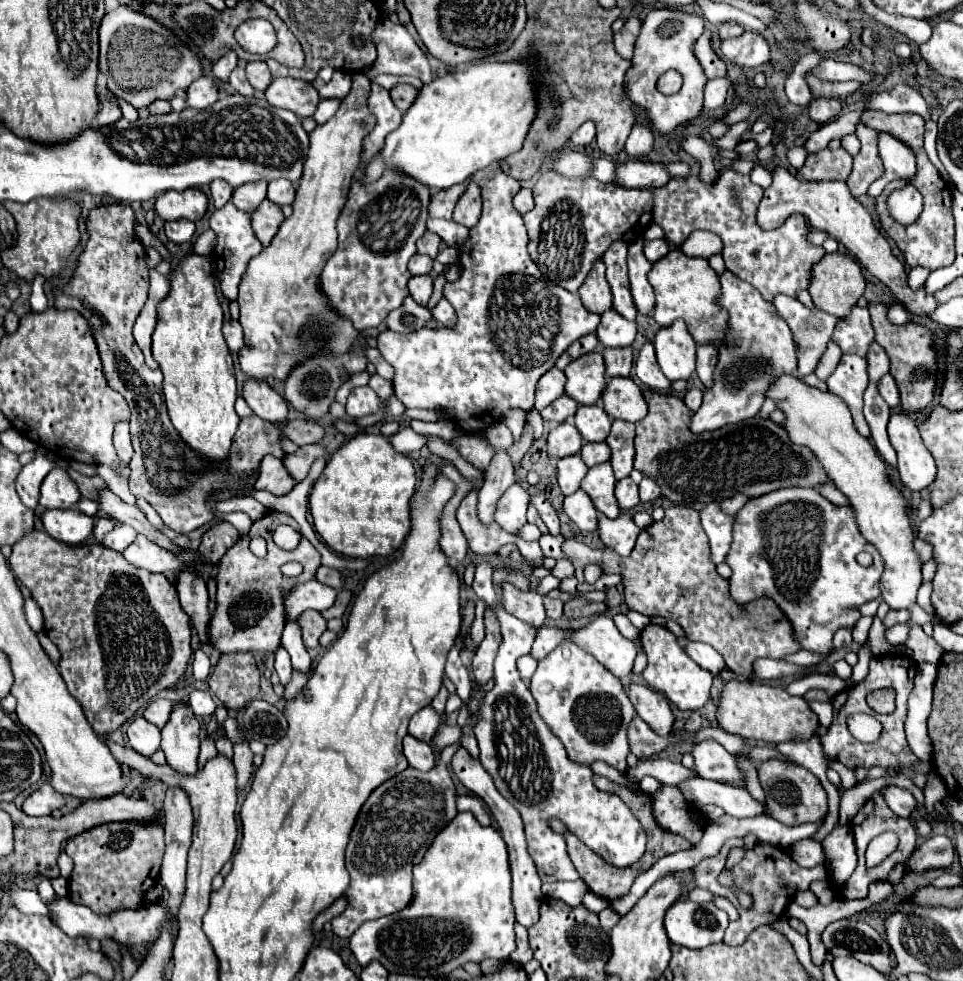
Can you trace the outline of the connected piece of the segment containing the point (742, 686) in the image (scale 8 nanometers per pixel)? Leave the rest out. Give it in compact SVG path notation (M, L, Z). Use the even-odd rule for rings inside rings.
M737 679L727 681L721 693L717 721L719 727L727 733L741 735L747 741L765 741L765 743L809 739L819 729L819 717L809 709L809 703L803 697L793 697L783 687L759 685Z

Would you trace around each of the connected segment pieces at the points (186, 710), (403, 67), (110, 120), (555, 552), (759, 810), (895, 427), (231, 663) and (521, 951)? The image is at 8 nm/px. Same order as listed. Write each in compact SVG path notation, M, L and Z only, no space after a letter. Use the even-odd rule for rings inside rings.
M185 701L175 703L171 717L161 733L161 749L165 751L167 765L171 765L179 773L197 773L199 723Z
M383 19L381 23L377 23L371 41L375 43L379 55L373 67L365 71L367 77L373 77L377 73L391 73L413 75L419 77L423 83L429 83L433 79L425 53L417 47L413 37L401 23Z
M103 103L99 113L97 113L97 127L107 127L113 125L115 121L121 119L121 109L117 107L117 103Z
M547 533L547 535L541 535L541 539L539 539L539 545L541 545L543 557L567 559L567 555L561 551L561 545L563 545L563 541L565 541L565 537L563 537L563 535L557 535L557 537L551 537L549 533Z
M697 777L687 783L681 783L679 789L683 789L685 797L689 797L689 801L693 801L693 807L697 809L701 809L707 803L713 803L713 805L719 805L727 815L737 819L757 817L765 813L765 805L753 799L743 785L733 787L733 785L705 781Z
M893 413L887 425L889 441L897 451L897 469L901 481L911 491L921 491L937 477L937 465L931 451L923 445L915 421L907 413Z
M249 651L221 655L209 677L215 697L231 711L241 711L259 693L261 673Z
M515 923L515 935L517 935L517 949L513 951L511 959L521 963L521 965L525 965L525 963L533 959L533 951L531 951L531 947L527 943L527 929L523 925Z

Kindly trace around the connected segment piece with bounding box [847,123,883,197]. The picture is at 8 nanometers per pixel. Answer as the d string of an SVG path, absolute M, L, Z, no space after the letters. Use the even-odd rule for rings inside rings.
M859 123L855 135L861 141L861 151L853 159L853 171L847 179L847 187L853 197L861 197L867 193L867 187L877 177L881 177L883 165L881 165L881 159L877 153L877 131Z

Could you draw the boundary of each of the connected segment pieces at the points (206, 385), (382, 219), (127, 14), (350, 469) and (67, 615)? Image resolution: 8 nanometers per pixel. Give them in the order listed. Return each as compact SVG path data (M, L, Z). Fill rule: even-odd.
M191 253L185 255L179 265L169 273L169 295L157 305L157 327L153 333L153 357L163 371L163 393L169 409L171 423L181 433L183 441L197 453L211 461L223 461L229 455L229 447L239 425L239 415L233 405L237 399L233 359L223 339L223 310L217 299L215 275L209 257Z
M371 85L367 105L377 123L363 139L363 159L351 181L349 201L337 219L339 245L319 275L319 289L327 299L327 305L339 317L351 321L359 333L363 333L367 327L379 327L387 313L397 309L409 295L407 284L411 273L408 263L411 255L415 255L415 241L427 231L431 201L431 189L427 185L395 169L385 169L383 175L373 183L361 181L367 165L379 157L385 137L395 131L403 119L401 111L389 97L389 91L381 85ZM377 189L391 191L381 195ZM377 197L381 197L381 201L377 201Z
M129 7L105 13L99 27L99 71L109 79L109 91L131 103L135 109L149 107L157 99L173 99L177 91L185 91L197 77L203 75L201 59L185 45L171 29L161 25L153 17L145 17Z
M355 435L327 461L309 495L313 529L337 555L365 559L395 553L411 531L409 499L415 493L415 469L383 435Z
M31 529L27 531L15 545L13 545L13 553L9 557L9 565L13 569L13 573L17 575L19 581L23 581L23 585L31 591L33 599L37 601L37 605L43 611L45 617L45 633L47 637L59 647L61 653L61 661L59 661L59 673L63 677L63 681L67 683L69 693L81 703L85 717L89 719L89 725L93 727L93 731L101 737L101 741L105 741L113 731L117 731L125 721L129 721L145 703L149 703L159 691L173 687L179 679L185 677L189 659L191 659L191 619L189 615L183 611L181 603L179 603L179 595L177 595L177 587L173 585L173 581L169 581L165 575L161 573L149 573L145 569L137 569L131 563L127 563L121 553L107 549L103 545L91 543L91 545L67 545L61 541L51 539L47 533Z

